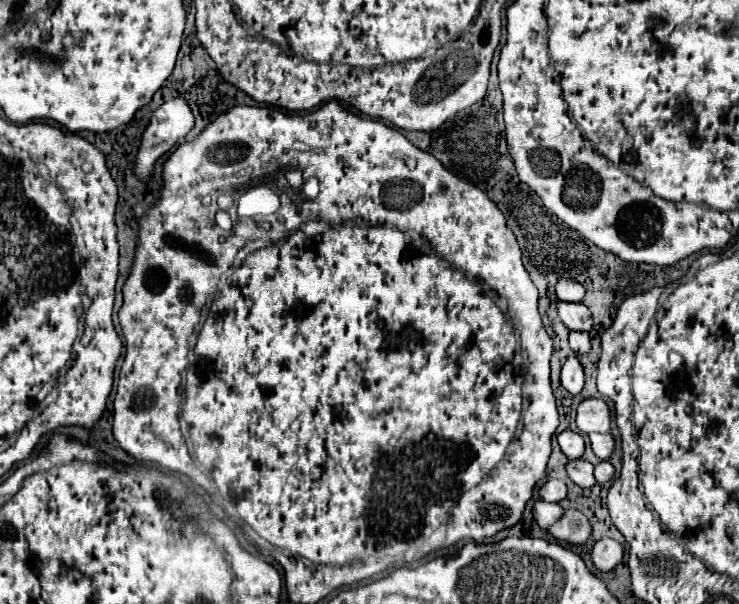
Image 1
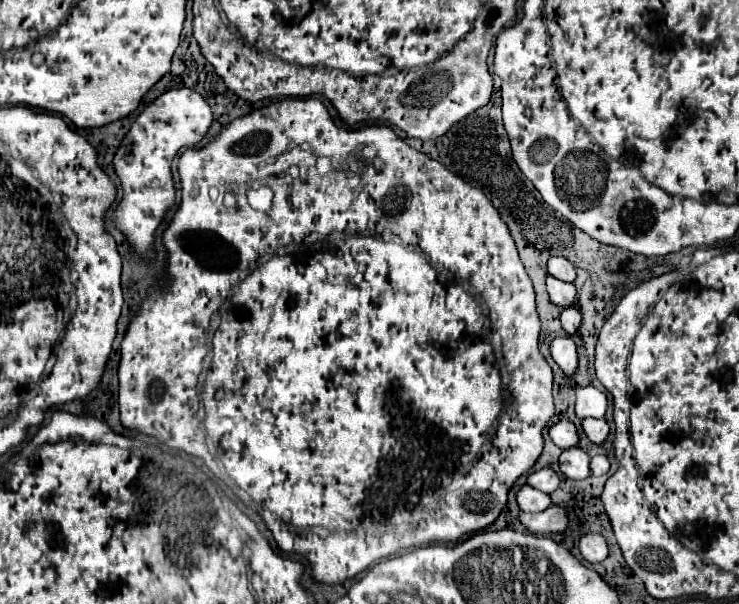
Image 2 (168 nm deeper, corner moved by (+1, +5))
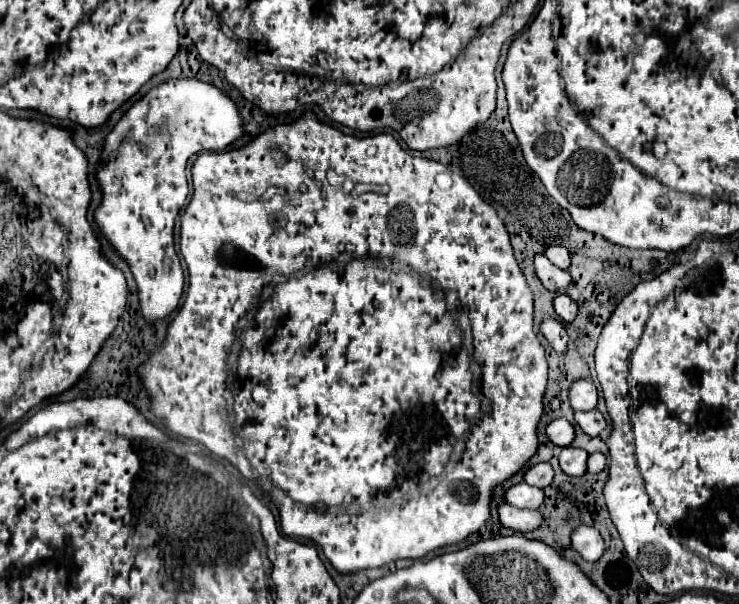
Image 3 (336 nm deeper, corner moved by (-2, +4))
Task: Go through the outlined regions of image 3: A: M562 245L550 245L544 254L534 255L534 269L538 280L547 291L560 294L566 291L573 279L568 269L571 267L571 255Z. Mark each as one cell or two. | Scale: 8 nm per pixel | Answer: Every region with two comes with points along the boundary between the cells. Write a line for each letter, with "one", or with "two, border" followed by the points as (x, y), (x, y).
A: two, border (544, 254), (551, 263), (567, 271)

